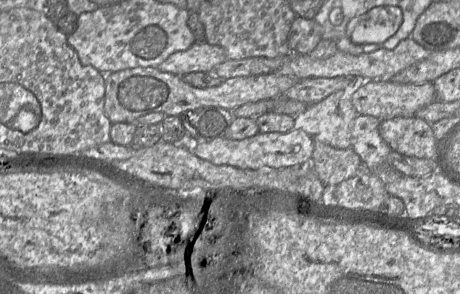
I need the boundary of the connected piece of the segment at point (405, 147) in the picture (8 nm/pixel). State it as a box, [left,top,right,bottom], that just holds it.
[379,117,436,159]

